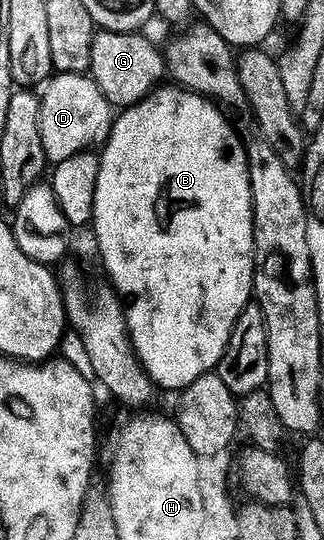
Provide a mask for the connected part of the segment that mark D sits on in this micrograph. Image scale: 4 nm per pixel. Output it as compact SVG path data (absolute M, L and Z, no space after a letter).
M55 73L41 87L39 100L39 132L43 148L51 163L64 160L76 152L101 143L110 132L112 107L93 78L85 73Z

